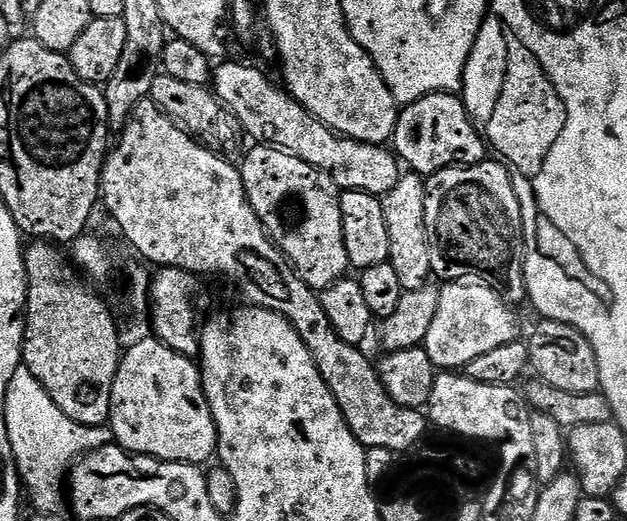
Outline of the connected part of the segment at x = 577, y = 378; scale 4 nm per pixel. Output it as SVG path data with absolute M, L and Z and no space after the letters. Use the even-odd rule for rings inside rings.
M537 321L536 331L532 338L527 339L528 361L535 377L541 378L546 384L554 384L554 388L562 388L562 392L574 392L575 394L594 394L600 390L600 373L598 372L598 356L594 356L594 348L582 332L578 332L570 324Z

